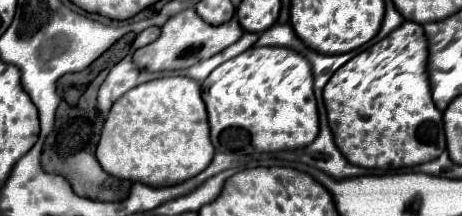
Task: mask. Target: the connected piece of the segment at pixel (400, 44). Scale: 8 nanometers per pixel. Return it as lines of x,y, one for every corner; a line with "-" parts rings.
405,21
333,73
323,87
323,101
335,145
349,163
369,169
399,169
433,161
445,151
443,113
431,99
425,65
423,27

